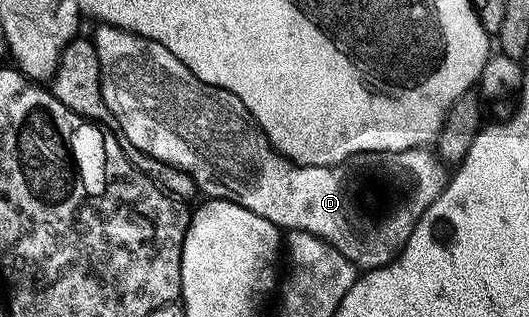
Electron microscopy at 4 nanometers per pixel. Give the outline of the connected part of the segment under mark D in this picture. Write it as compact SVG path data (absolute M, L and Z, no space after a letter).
M101 23L96 27L98 29L94 31L93 37L91 36L91 44L97 50L97 62L101 72L101 98L107 107L110 118L114 122L117 120L117 125L121 128L122 135L126 137L124 140L128 144L136 147L142 155L152 159L154 162L161 165L171 165L175 169L182 169L197 184L198 190L202 194L205 193L204 196L206 198L234 201L236 205L242 205L247 211L255 211L255 215L263 215L263 219L275 223L278 229L282 231L310 233L327 243L331 243L340 253L347 255L349 262L356 265L358 270L378 269L380 265L385 265L387 262L397 258L397 254L401 252L401 249L407 243L411 231L415 231L423 211L427 211L427 207L431 207L431 203L435 203L435 199L443 191L447 180L447 169L436 152L429 147L418 147L416 149L408 149L407 151L395 151L394 153L391 151L356 153L354 157L348 157L340 165L296 165L293 161L274 152L269 142L266 141L265 134L257 128L256 124L251 120L248 111L243 107L243 103L231 91L220 89L219 87L211 87L207 83L203 83L179 59L175 59L175 55L171 55L171 51L167 51L167 47L163 47L159 43L148 41L145 37L117 29L114 25Z

